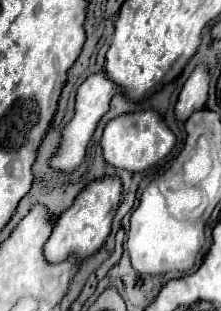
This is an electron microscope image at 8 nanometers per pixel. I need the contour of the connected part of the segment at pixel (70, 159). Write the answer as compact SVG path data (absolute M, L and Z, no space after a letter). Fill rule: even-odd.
M96 72L92 76L88 76L76 94L76 114L72 116L72 120L64 126L62 132L62 144L56 152L56 156L52 158L52 168L62 170L62 172L72 172L76 166L82 164L84 154L86 154L86 144L90 142L98 120L108 112L108 104L112 100L112 96L118 92L118 86L106 76L106 72Z

